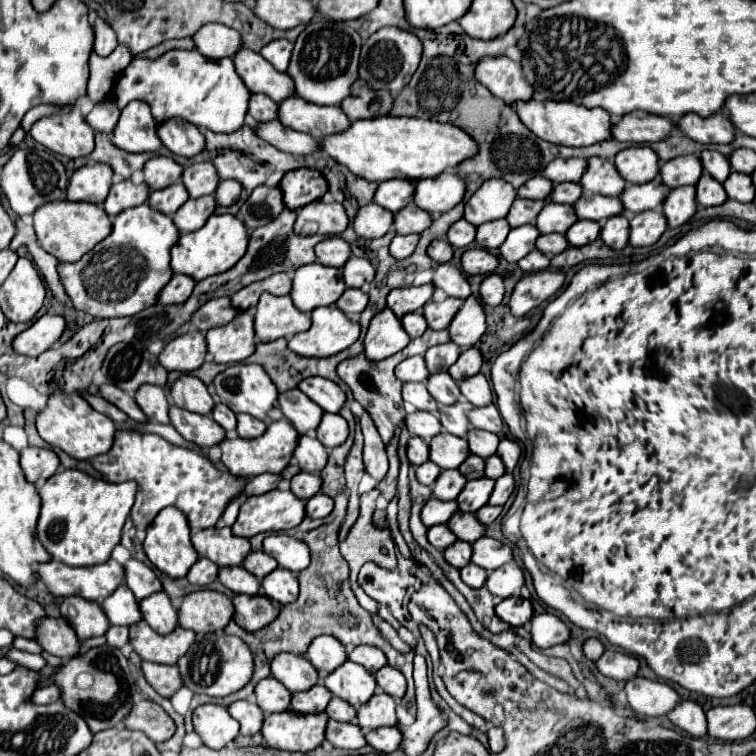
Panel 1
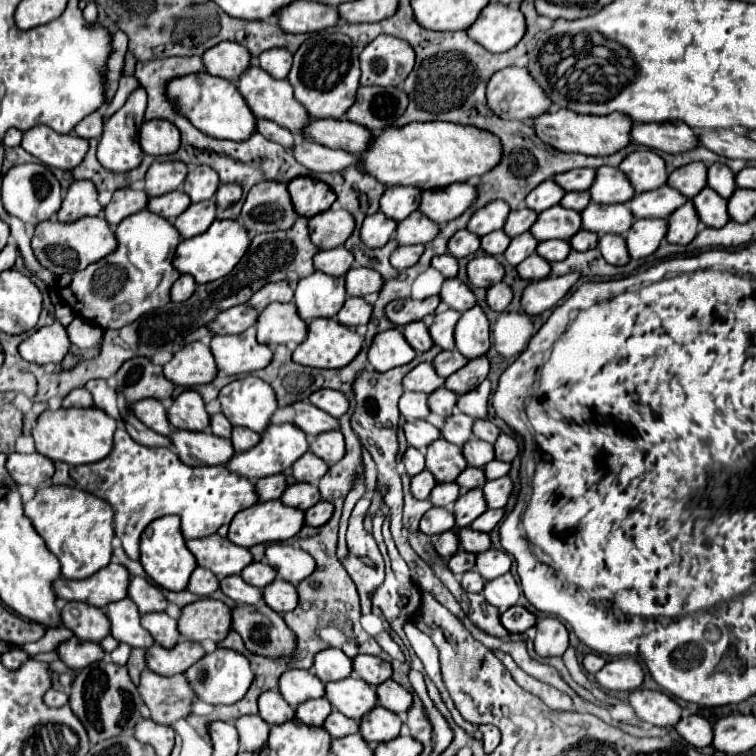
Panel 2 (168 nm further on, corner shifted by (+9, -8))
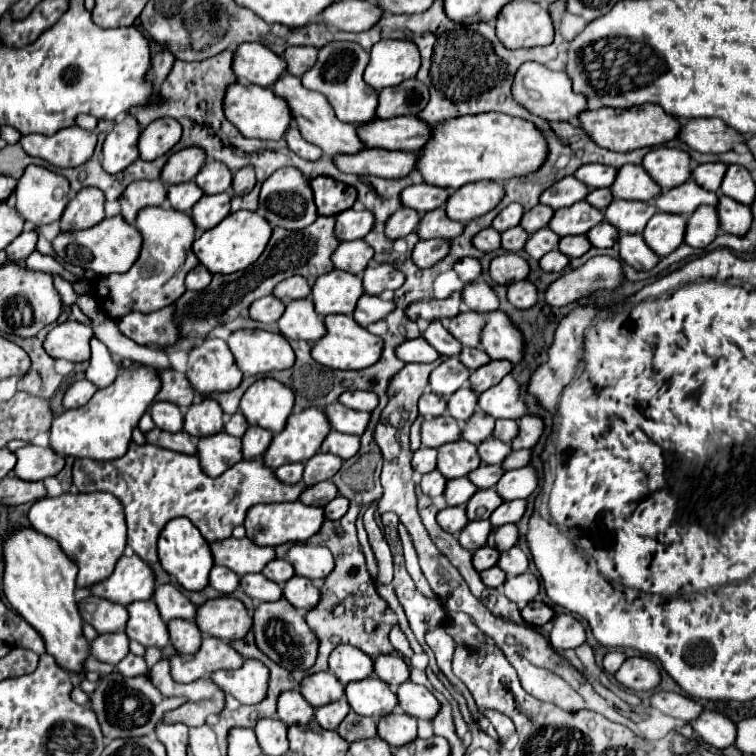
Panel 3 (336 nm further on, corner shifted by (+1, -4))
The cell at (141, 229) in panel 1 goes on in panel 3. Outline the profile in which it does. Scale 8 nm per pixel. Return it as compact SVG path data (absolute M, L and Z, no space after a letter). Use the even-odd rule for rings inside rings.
M144 207L136 219L136 227L144 237L140 259L122 275L108 275L96 283L96 299L100 309L114 321L122 319L130 311L152 313L174 303L184 291L184 277L200 261L192 251L196 239L196 225L188 213L162 207ZM108 305L108 311L106 311Z

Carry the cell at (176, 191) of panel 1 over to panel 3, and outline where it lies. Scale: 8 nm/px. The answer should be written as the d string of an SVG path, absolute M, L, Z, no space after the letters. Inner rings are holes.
M186 181L182 185L172 185L168 189L168 201L176 211L184 211L188 213L204 195L204 191L200 191L200 187L194 181Z

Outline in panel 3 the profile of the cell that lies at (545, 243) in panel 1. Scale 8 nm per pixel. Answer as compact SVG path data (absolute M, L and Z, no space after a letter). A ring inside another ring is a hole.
M568 235L560 239L558 249L568 255L568 257L582 257L588 249L592 247L592 243L588 241L586 235Z

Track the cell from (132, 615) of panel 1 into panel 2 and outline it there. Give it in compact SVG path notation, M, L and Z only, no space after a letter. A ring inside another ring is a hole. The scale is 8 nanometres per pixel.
M124 597L120 601L108 603L106 615L110 619L110 633L116 641L128 643L130 647L142 647L142 649L154 645L152 635L140 625L140 613L138 607L132 603L132 599Z

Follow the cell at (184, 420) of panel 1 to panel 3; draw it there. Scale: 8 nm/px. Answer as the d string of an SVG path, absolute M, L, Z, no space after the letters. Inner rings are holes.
M224 431L212 437L202 437L198 439L198 457L202 471L210 477L218 477L234 463L242 461L242 441Z

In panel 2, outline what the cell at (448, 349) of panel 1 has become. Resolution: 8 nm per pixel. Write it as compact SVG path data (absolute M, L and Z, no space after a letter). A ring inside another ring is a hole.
M452 349L452 351L440 351L440 353L436 355L436 359L432 361L432 365L436 367L436 373L438 373L440 377L452 375L452 373L458 371L460 367L464 367L466 363L468 363L468 359L466 359L464 355L460 355L456 349Z

